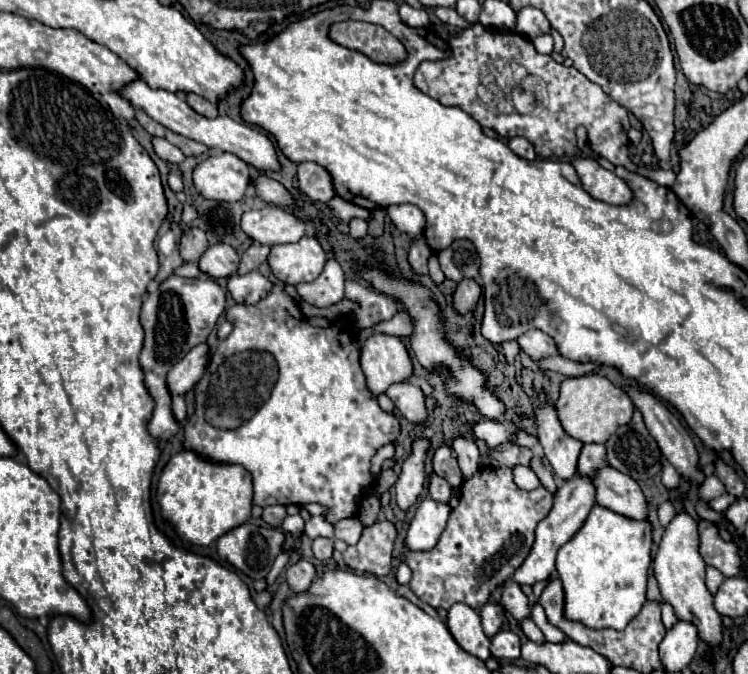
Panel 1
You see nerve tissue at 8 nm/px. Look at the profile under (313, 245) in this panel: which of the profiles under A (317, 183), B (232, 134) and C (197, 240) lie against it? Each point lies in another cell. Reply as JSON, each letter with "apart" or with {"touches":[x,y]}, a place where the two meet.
{"A":"apart","B":"apart","C":"apart"}

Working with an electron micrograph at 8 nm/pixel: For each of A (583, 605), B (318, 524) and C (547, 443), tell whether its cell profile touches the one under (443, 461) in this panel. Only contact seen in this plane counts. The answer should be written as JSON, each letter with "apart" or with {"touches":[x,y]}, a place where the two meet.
{"A":"apart","B":"apart","C":"apart"}

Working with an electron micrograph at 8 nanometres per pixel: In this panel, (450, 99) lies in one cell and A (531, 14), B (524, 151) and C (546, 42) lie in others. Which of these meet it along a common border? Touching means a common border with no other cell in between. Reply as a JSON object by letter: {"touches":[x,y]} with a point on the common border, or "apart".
{"A":{"touches":[523,35]},"B":{"touches":[527,141]},"C":{"touches":[539,51]}}

